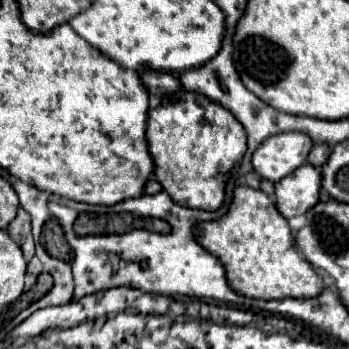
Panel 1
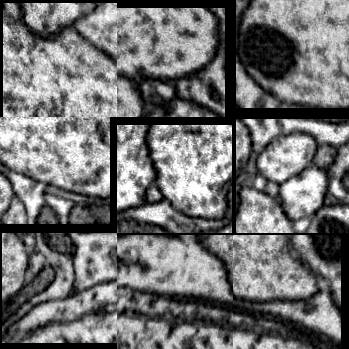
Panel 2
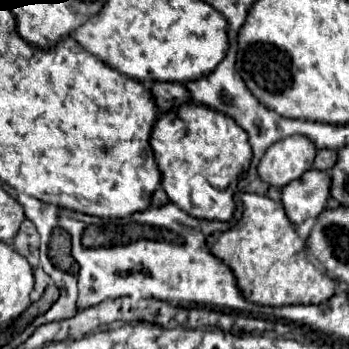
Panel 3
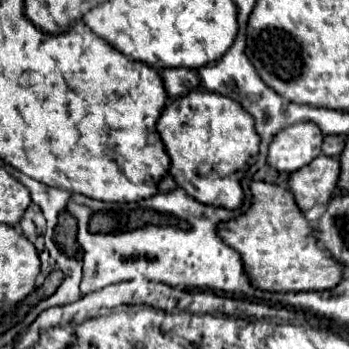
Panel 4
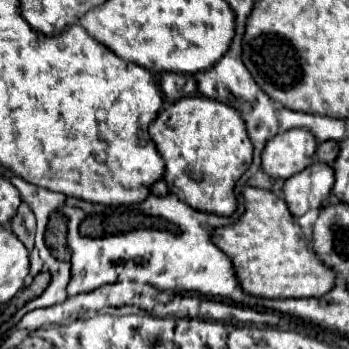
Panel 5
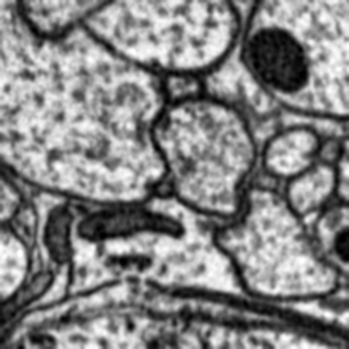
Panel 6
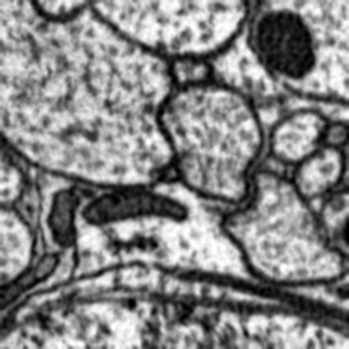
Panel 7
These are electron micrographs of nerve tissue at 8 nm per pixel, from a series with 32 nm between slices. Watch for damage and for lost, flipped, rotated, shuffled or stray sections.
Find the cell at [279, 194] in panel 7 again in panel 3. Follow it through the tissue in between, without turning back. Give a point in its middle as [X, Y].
[269, 260]

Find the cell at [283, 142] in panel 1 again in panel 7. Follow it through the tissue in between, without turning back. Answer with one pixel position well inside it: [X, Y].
[296, 138]

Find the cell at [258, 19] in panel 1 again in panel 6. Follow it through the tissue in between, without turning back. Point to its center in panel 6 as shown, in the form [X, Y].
[321, 49]

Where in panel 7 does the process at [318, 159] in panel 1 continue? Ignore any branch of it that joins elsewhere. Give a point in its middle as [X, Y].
[336, 135]

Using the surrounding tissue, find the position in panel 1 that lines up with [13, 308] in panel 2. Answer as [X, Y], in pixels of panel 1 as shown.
[12, 314]

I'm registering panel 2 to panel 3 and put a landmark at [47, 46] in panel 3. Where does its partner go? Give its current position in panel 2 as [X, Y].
[52, 35]

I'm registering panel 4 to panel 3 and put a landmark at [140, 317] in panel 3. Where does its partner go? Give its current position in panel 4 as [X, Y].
[145, 303]

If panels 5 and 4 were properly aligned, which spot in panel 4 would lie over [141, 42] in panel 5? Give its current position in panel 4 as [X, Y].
[147, 39]

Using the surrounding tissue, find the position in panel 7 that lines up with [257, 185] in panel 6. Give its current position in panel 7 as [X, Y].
[261, 170]

